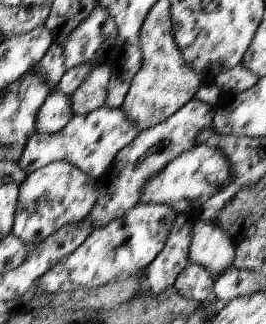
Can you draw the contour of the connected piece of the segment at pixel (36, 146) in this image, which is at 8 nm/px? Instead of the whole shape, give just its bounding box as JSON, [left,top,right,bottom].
[17,104,141,182]

